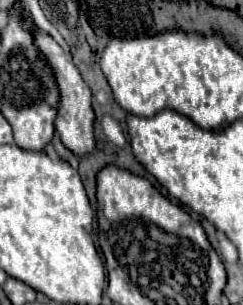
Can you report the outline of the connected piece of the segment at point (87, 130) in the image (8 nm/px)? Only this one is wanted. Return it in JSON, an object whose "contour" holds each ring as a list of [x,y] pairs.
{"contour":[[[32,25],[32,41],[36,43],[42,59],[52,67],[56,75],[56,85],[60,91],[60,105],[56,115],[56,131],[62,137],[62,143],[76,155],[88,155],[94,149],[94,111],[92,111],[92,93],[88,85],[82,81],[76,65],[72,63],[70,55],[62,51],[62,47],[40,27]]]}

